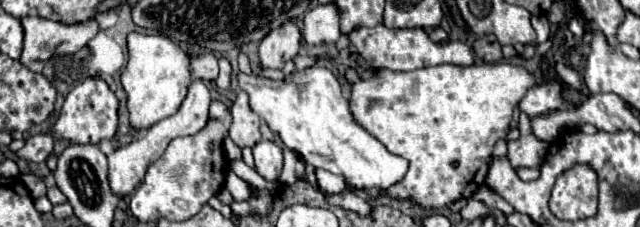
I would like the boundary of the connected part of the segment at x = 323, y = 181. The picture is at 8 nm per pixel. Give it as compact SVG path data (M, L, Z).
M316 170L316 176L318 176L318 184L324 192L328 194L338 194L338 192L344 192L348 190L348 186L342 182L342 178L338 178L336 174L330 174L326 170Z

